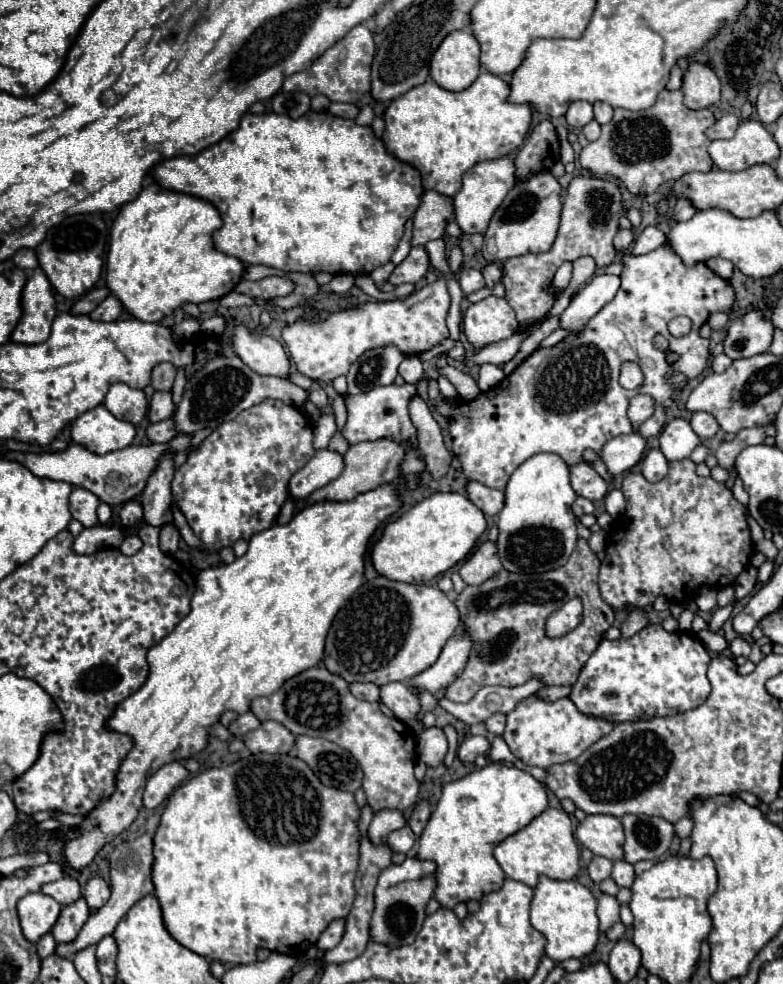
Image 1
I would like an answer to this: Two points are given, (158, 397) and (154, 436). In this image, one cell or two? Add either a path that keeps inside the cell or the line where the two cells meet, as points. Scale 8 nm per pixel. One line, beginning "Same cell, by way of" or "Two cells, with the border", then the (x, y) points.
Two cells, with the border (149, 425), (156, 424), (157, 422), (161, 422), (161, 420), (166, 420), (167, 418), (169, 418), (169, 416), (174, 415)

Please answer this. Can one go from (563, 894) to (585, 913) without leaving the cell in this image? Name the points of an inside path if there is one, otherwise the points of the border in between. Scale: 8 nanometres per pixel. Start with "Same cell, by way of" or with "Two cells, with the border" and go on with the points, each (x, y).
Same cell, by way of (575, 904)

